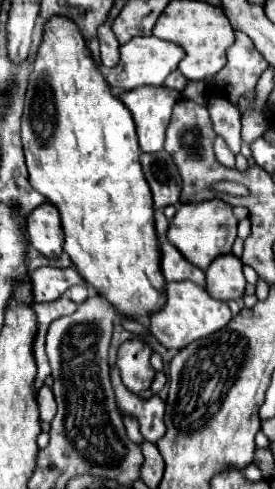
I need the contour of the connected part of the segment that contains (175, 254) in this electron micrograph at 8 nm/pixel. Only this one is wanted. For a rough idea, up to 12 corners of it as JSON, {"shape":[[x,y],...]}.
{"shape":[[169,241],[159,245],[165,281],[193,281],[205,287],[205,273]]}

